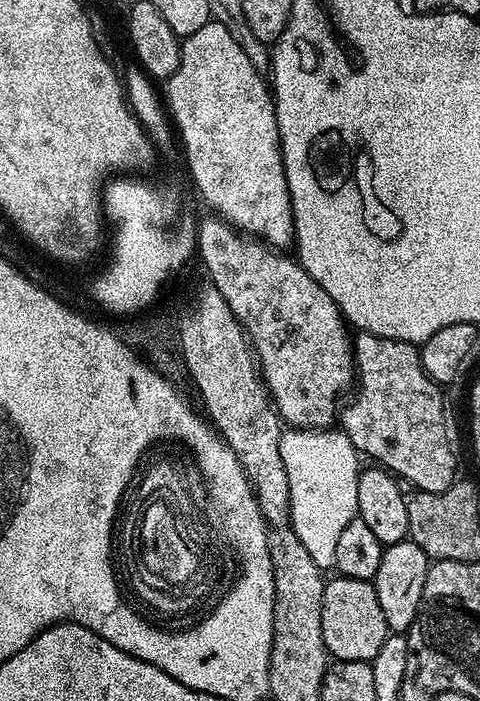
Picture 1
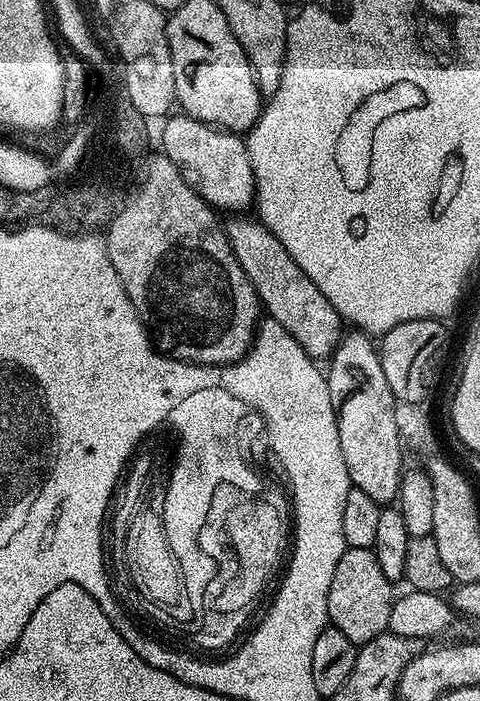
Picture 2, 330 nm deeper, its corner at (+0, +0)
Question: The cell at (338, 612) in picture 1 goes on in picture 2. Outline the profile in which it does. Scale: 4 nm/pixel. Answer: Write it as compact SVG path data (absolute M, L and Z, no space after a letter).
M345 547L338 566L334 566L334 578L330 578L328 595L328 622L331 627L342 630L350 642L357 646L378 638L388 631L390 610L394 599L393 581L382 574L378 558L371 548Z

